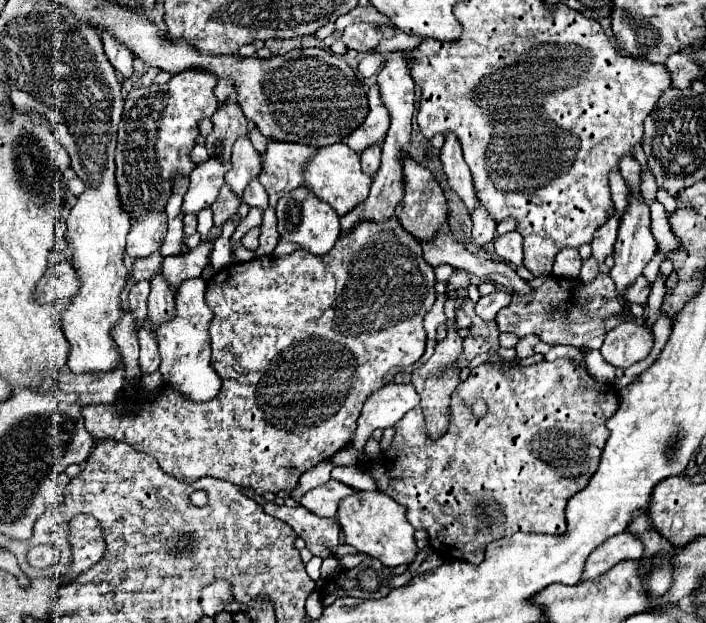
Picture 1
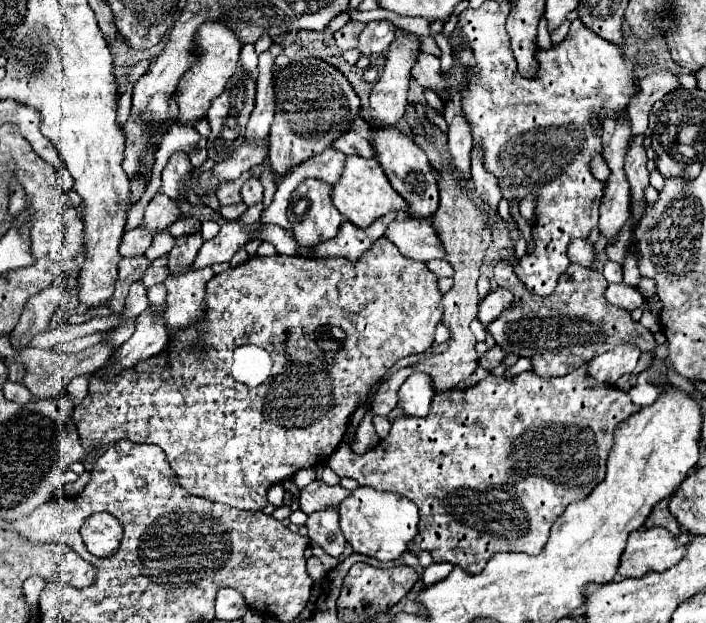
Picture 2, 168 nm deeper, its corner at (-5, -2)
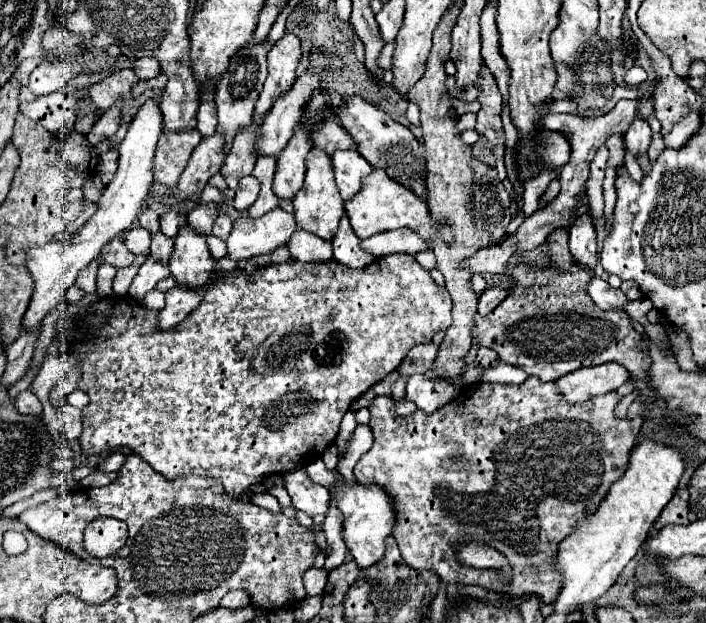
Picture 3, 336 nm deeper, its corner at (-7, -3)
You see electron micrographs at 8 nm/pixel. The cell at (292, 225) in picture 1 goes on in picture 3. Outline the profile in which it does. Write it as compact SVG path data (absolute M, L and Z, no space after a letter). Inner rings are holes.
M313 148L311 156L307 156L307 174L305 174L305 184L303 188L295 194L293 198L293 206L295 206L295 220L297 226L303 230L309 230L311 234L331 240L339 228L339 220L345 214L345 202L337 190L335 178L331 174L331 162L329 162L329 154L323 150Z

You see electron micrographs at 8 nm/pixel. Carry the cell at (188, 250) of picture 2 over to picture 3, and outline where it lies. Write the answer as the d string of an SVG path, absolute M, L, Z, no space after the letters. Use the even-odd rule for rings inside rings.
M199 204L187 214L187 226L191 230L195 230L197 234L207 236L207 234L211 234L211 228L213 228L217 214L219 214L217 204Z

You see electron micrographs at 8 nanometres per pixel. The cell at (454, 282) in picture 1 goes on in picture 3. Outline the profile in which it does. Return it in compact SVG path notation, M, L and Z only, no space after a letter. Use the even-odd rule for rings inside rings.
M455 6L449 14L445 14L439 26L433 32L433 48L427 58L427 68L421 80L409 90L409 100L421 108L421 128L423 128L423 146L427 158L427 204L433 220L443 220L447 228L453 232L453 244L443 244L441 238L435 240L433 254L437 258L437 270L445 276L445 288L453 300L453 324L447 328L447 336L443 338L437 358L431 364L431 372L435 374L461 374L465 368L465 354L473 344L473 328L477 314L477 294L471 286L473 272L463 268L463 260L471 258L479 248L495 246L507 234L507 224L511 220L511 198L505 192L503 184L497 180L497 172L487 168L487 164L473 158L471 148L459 140L459 130L455 128L455 116L449 114L451 104L447 100L445 88L445 70L443 62L449 58L451 50L451 28L457 20L459 8Z

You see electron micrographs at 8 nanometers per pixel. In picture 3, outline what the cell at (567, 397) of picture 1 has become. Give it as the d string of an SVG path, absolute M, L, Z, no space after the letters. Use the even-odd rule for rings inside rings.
M529 376L519 386L489 384L489 382L471 384L471 386L467 386L467 390L463 390L463 394L459 394L459 398L451 400L451 404L445 404L443 408L439 408L439 412L433 412L433 414L425 414L425 412L417 410L411 416L395 416L393 407L387 405L387 399L391 398L385 395L377 396L369 407L371 413L369 426L373 434L373 445L371 450L365 452L365 456L355 464L353 474L355 474L359 484L373 484L375 482L375 484L383 486L391 494L391 498L395 500L395 508L399 512L399 528L395 528L395 540L397 540L397 546L399 546L401 556L407 562L407 566L433 570L439 574L439 578L445 584L455 584L455 582L477 584L481 588L495 590L495 592L507 592L513 596L533 592L533 594L541 594L545 602L555 600L555 596L559 592L559 576L555 576L555 570L549 570L551 560L555 556L555 548L557 548L559 540L563 540L571 532L571 528L575 526L575 520L579 520L579 516L583 516L583 512L591 512L591 508L595 508L595 504L599 504L599 500L603 498L603 492L607 492L607 488L611 486L611 480L617 480L623 474L623 466L627 462L627 452L631 452L631 448L635 446L643 418L641 416L635 416L633 420L631 418L617 418L615 406L621 400L617 392L607 392L603 396L589 398L581 404L571 404L563 398L563 394L559 392L555 382L541 382L535 376ZM469 538L481 540L483 544L501 552L509 560L513 574L503 576L497 570L479 570L479 568L463 566L457 560L457 546L467 544Z

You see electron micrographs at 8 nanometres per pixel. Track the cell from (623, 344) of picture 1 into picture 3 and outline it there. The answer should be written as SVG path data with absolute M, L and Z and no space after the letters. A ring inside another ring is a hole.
M617 362L599 364L599 368L581 368L579 372L569 372L567 376L555 380L567 402L583 402L591 396L607 394L617 390L623 382L629 380L627 368Z

